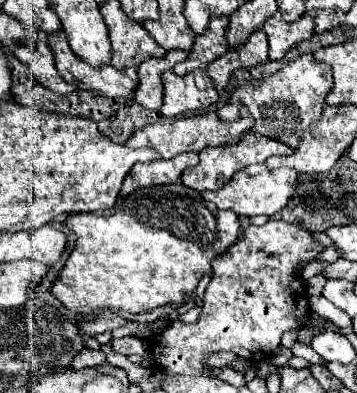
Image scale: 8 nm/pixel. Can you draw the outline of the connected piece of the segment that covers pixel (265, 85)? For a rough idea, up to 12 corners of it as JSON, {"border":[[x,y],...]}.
{"border":[[301,55],[243,81],[217,111],[245,105],[257,133],[297,149],[321,119],[331,69]]}

